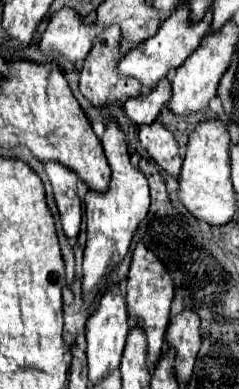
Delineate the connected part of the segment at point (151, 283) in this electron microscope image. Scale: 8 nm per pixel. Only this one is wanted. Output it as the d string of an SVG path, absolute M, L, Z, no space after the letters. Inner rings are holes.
M138 246L134 250L132 266L130 266L128 280L126 280L126 308L128 308L128 316L132 318L132 322L138 322L146 334L146 342L148 342L146 362L150 368L154 368L162 356L164 334L170 322L172 298L174 298L172 278L168 276L168 272L164 272L164 264L160 264L160 260L156 260L156 256L148 252L148 248Z

